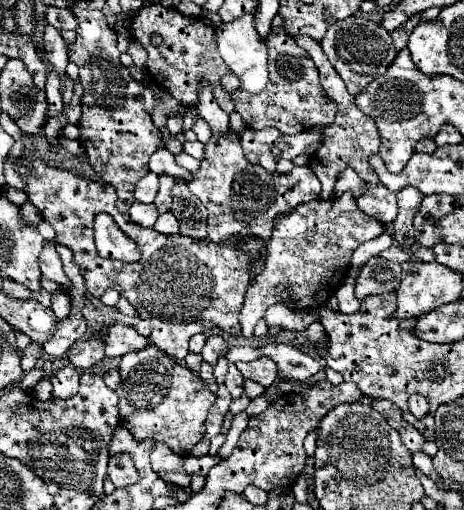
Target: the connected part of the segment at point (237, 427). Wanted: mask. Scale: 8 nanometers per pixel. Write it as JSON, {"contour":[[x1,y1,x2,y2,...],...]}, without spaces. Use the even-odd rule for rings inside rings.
{"contour":[[245,412,238,413,234,416,231,429,226,437,226,441,220,448,218,454,221,459,227,458,238,442,240,434,247,428,249,417]]}

